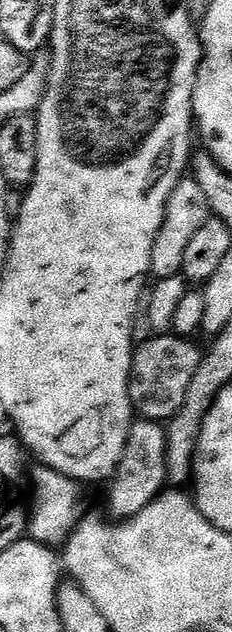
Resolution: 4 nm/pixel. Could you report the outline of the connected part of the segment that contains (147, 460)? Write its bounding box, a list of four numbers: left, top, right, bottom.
[108,420,168,519]

